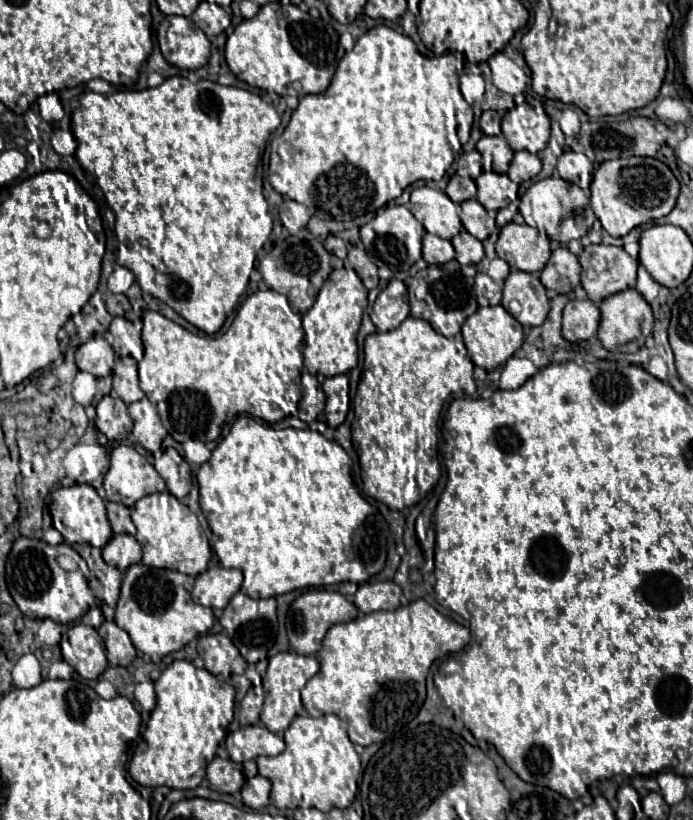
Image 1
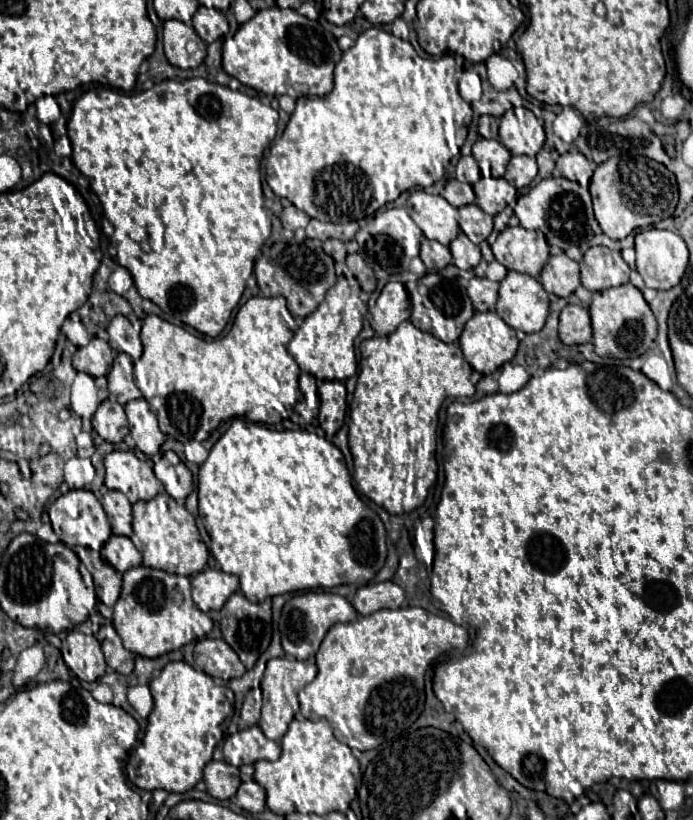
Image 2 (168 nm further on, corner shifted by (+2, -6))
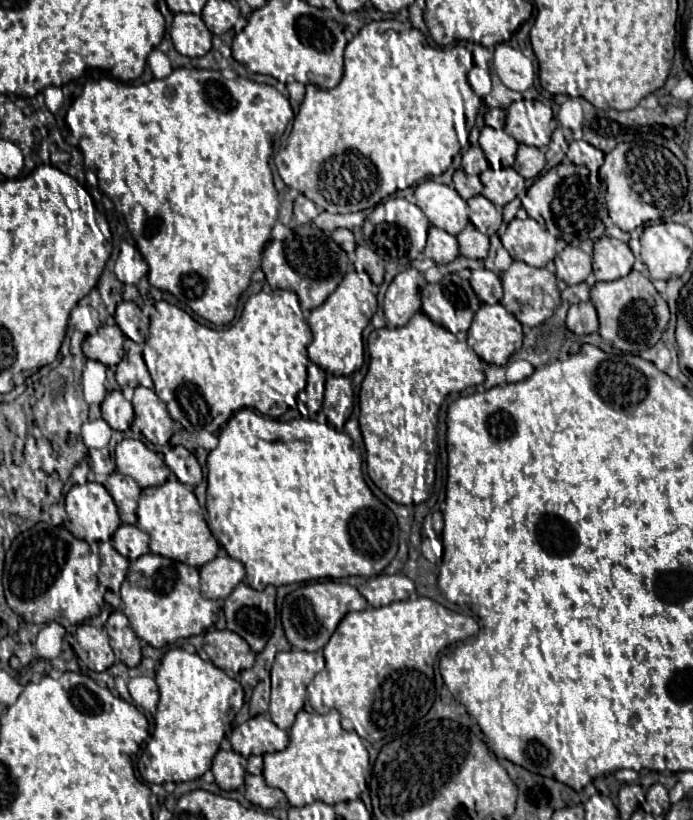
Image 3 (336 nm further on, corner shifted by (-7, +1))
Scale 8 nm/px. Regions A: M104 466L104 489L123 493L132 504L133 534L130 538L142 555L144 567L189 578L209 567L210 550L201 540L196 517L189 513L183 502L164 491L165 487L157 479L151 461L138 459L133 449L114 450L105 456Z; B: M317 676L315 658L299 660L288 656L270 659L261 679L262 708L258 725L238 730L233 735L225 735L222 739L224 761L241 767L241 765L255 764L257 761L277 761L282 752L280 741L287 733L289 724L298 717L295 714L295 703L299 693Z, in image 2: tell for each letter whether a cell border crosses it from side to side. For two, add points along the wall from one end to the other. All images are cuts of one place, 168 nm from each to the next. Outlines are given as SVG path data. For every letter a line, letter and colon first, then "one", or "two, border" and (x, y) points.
A: two, border (164, 492), (159, 492), (149, 500), (138, 500), (132, 504)
B: two, border (258, 725), (258, 728), (267, 737), (279, 742)

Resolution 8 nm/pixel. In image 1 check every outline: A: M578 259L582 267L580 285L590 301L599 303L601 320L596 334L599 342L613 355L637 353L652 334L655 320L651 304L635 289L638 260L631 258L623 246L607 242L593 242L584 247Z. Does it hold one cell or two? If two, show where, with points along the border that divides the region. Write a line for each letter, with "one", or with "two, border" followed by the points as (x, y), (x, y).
A: two, border (634, 288), (629, 287), (609, 294), (598, 302)

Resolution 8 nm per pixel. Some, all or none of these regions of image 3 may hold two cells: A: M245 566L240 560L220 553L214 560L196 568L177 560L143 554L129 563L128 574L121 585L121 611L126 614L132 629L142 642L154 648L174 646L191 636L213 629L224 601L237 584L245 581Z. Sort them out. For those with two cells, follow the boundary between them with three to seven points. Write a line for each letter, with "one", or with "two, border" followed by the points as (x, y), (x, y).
A: two, border (199, 569), (199, 589), (201, 593), (205, 597), (221, 602)

